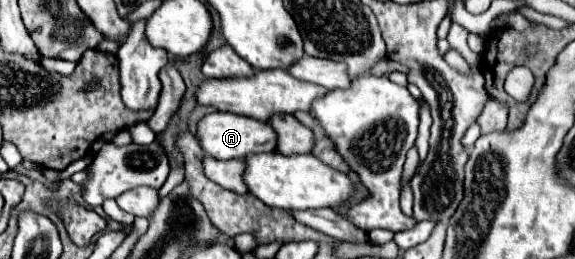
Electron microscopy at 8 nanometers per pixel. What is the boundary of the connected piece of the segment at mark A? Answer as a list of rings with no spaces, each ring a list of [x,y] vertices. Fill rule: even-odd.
[[[222,111],[210,113],[198,123],[198,137],[206,155],[214,159],[244,159],[252,153],[270,153],[276,149],[276,131],[270,123]]]

